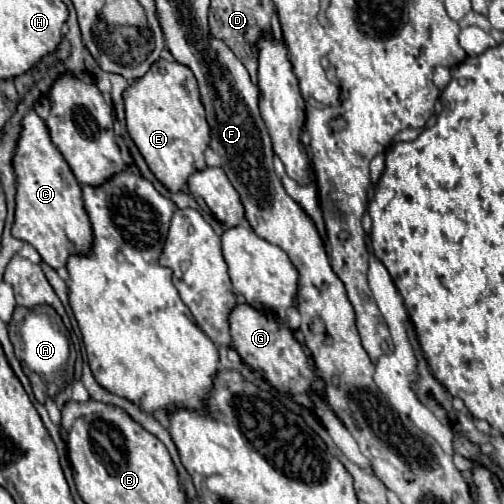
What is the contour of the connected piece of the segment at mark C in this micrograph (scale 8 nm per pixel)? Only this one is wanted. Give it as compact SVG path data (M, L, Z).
M28 109L22 119L12 167L16 175L16 215L12 235L30 243L40 253L42 261L54 269L64 267L72 253L88 251L92 243L92 227L82 203L82 187L62 153L50 141L48 129L34 109Z

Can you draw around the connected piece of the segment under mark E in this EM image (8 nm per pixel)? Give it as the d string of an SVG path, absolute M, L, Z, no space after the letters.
M158 59L146 75L126 87L122 97L126 105L128 133L146 159L150 171L170 191L180 191L194 171L206 167L204 149L210 143L210 129L194 75L178 61Z

